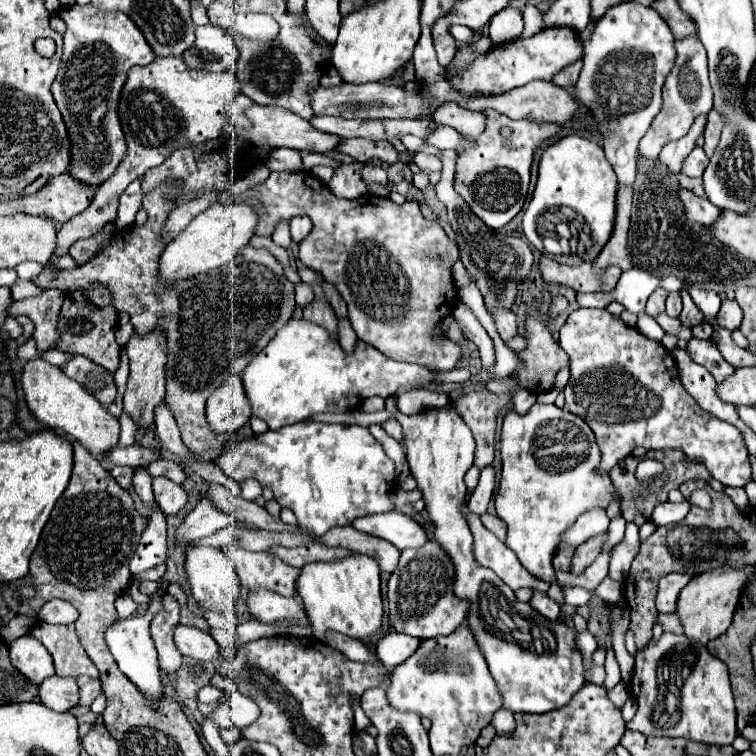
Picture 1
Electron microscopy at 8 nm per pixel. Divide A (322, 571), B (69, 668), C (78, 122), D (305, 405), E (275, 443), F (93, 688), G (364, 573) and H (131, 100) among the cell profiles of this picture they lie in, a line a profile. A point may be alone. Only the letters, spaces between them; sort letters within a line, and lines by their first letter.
A G
B
C
D
E
F
H

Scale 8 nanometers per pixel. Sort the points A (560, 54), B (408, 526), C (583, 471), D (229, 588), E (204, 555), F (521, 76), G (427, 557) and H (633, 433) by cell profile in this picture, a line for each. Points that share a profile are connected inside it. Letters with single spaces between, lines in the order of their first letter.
A F
B
C
D E
G
H

